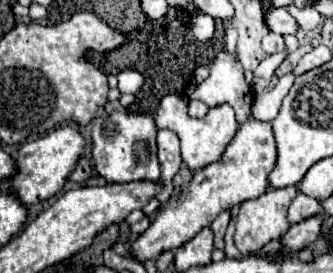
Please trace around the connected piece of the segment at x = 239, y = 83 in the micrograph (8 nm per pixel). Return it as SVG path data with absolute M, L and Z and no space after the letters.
M221 51L211 63L211 75L195 87L189 99L199 99L209 107L229 103L237 113L237 121L243 123L249 119L253 93L243 77L243 71L235 65L235 55Z

